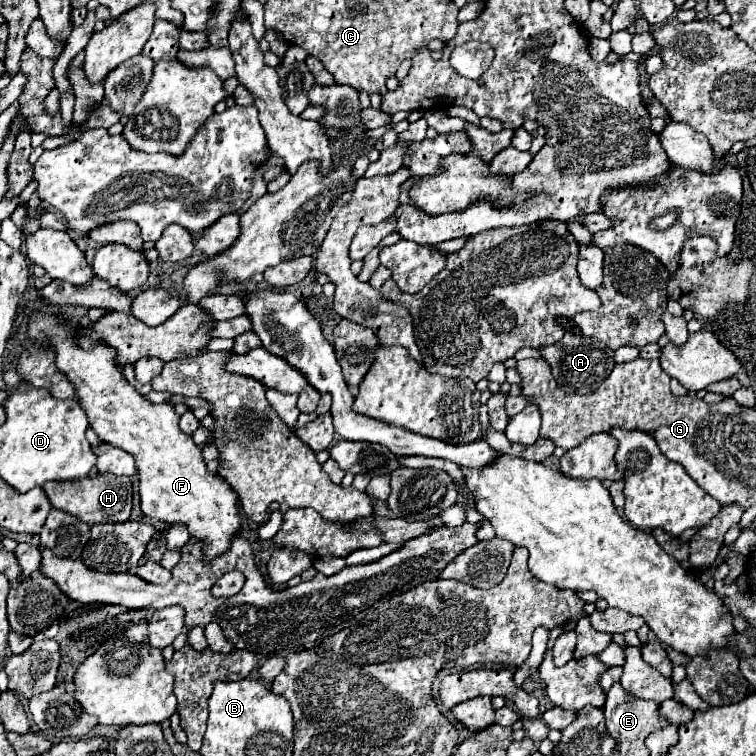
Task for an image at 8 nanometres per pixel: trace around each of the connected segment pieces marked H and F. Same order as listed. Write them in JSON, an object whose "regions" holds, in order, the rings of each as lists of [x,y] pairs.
{"regions":[[[[96,475],[86,477],[86,481],[78,481],[78,485],[58,485],[58,481],[50,481],[44,485],[44,491],[54,509],[66,511],[88,525],[94,523],[120,523],[130,519],[132,509],[132,481],[128,477],[116,475]]],[[[30,313],[28,337],[38,345],[46,343],[56,353],[56,367],[74,385],[80,407],[86,411],[94,433],[100,441],[116,445],[134,457],[140,477],[142,513],[170,525],[188,525],[190,535],[206,543],[206,559],[222,555],[228,549],[230,537],[240,529],[238,495],[222,477],[208,473],[200,447],[178,427],[180,417],[174,405],[158,407],[150,403],[126,381],[116,365],[116,351],[110,345],[94,341],[90,349],[82,349],[78,333],[80,325],[70,325],[70,319],[64,319],[64,315]]]]}

